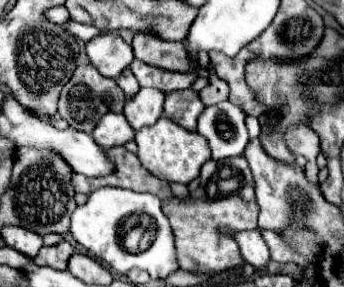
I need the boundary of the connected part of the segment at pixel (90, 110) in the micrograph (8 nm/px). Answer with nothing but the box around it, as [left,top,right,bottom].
[59,65,125,133]

